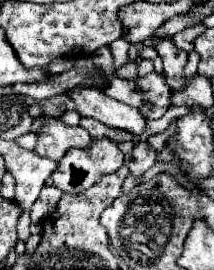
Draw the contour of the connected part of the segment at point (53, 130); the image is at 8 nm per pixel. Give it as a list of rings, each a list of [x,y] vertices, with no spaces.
[[[46,117],[42,131],[38,135],[36,153],[42,157],[60,161],[68,149],[84,149],[90,145],[90,141],[92,137],[80,125],[70,127],[70,125],[64,125],[60,119]]]

